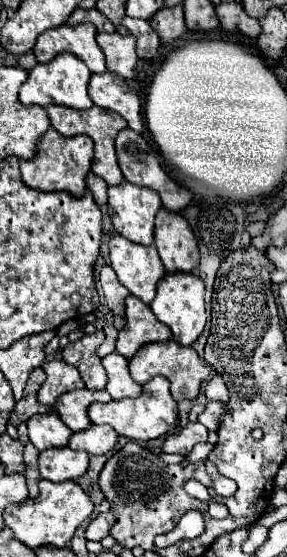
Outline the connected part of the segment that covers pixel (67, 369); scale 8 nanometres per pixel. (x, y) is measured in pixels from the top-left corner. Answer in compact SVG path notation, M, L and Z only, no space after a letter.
M50 360L42 364L46 372L46 382L38 390L38 402L46 406L54 406L60 394L70 392L70 390L80 390L84 388L84 382L78 374L78 370L62 360Z

